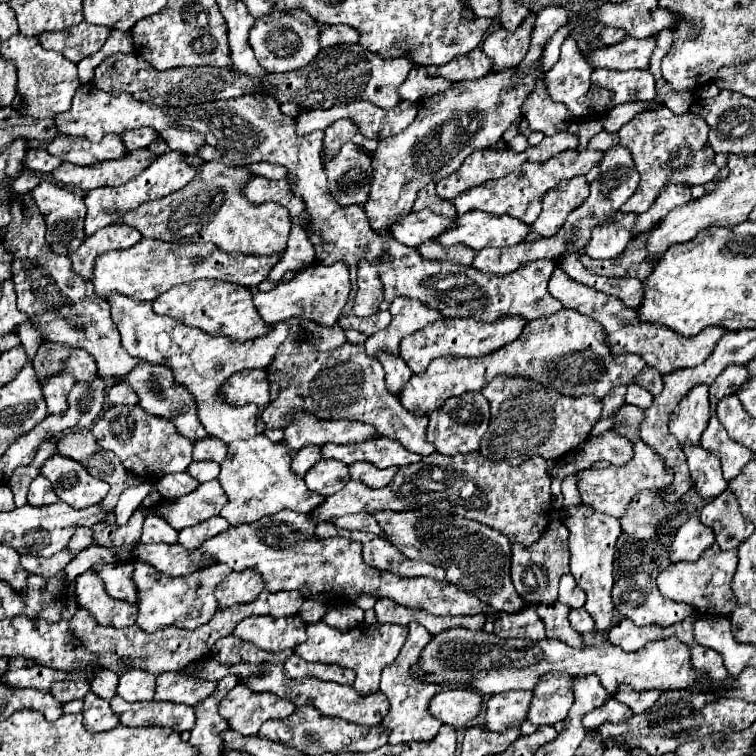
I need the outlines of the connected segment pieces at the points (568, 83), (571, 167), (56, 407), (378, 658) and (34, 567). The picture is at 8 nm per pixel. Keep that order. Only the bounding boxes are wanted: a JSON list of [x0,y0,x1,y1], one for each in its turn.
[[545,36,611,120],[453,150,603,226],[43,376,75,414],[295,622,407,694],[21,550,73,578]]

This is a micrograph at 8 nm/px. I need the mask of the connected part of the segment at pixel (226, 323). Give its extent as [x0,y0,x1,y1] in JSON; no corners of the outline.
[153,280,273,342]

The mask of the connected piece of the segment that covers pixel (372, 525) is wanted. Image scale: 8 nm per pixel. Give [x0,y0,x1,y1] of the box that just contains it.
[333,514,383,536]

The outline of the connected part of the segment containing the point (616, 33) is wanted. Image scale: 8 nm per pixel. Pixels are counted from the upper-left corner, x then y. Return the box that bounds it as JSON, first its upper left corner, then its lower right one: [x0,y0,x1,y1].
[599,28,625,46]

